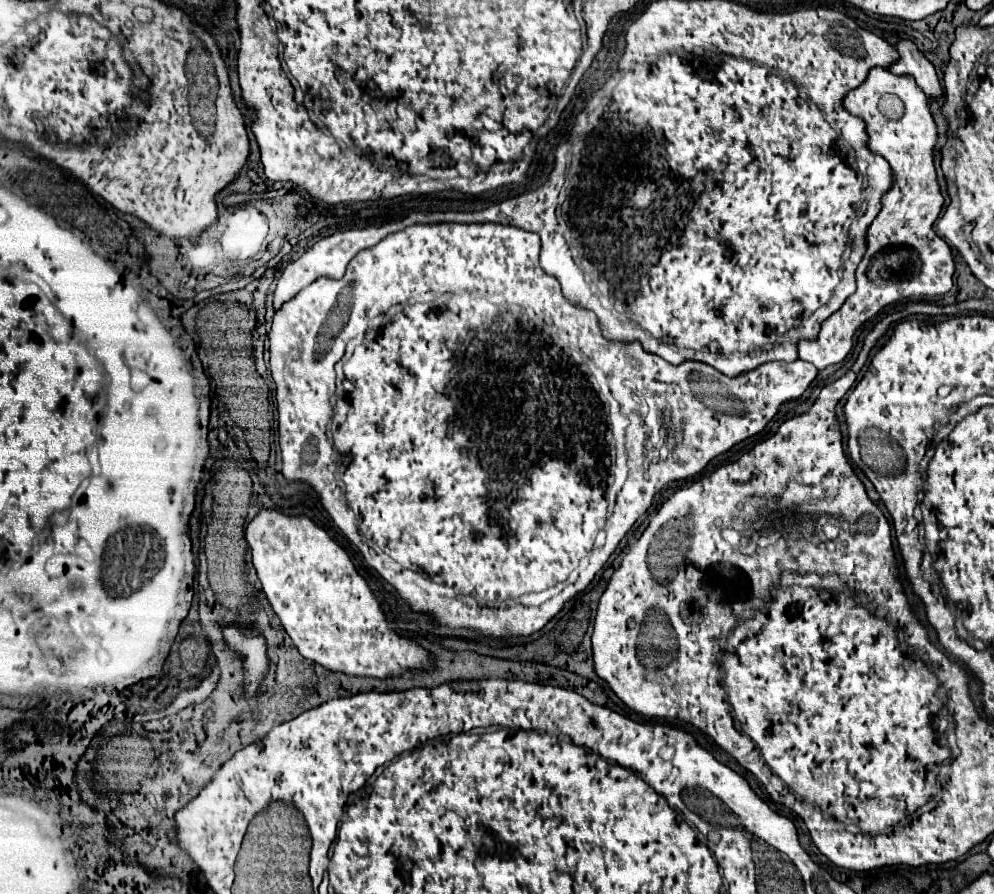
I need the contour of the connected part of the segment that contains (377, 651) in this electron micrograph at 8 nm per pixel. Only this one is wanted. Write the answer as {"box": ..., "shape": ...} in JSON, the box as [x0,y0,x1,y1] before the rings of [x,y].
{"box":[245,510,431,678],"shape":[[[261,510],[245,532],[247,544],[251,548],[253,566],[257,570],[263,592],[267,594],[269,604],[279,616],[285,632],[293,638],[301,656],[325,666],[333,672],[343,672],[351,676],[369,676],[369,678],[387,678],[399,676],[405,670],[431,670],[429,654],[415,644],[413,640],[397,636],[389,630],[387,620],[379,608],[377,598],[369,590],[367,582],[357,574],[347,552],[335,544],[329,534],[311,522],[305,516],[283,516],[277,510]]]}

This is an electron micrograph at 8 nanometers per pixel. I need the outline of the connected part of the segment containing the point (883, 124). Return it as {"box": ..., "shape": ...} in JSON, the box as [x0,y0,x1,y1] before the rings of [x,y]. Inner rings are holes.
{"box":[799,68,955,370],"shape":[[[873,68],[867,80],[851,94],[847,94],[843,106],[867,122],[869,148],[889,162],[895,172],[895,184],[891,192],[883,196],[883,210],[869,226],[867,252],[857,268],[857,292],[831,318],[823,322],[817,340],[799,342],[799,358],[811,362],[819,370],[845,360],[853,348],[853,336],[861,324],[877,316],[887,304],[909,296],[945,294],[953,286],[955,272],[949,244],[933,230],[933,224],[943,210],[945,198],[941,196],[941,186],[937,182],[933,164],[937,124],[929,112],[929,104],[923,92],[915,88],[911,76],[895,76],[889,70]],[[885,94],[895,94],[903,102],[905,110],[901,118],[891,120],[879,110],[879,100]]]}

